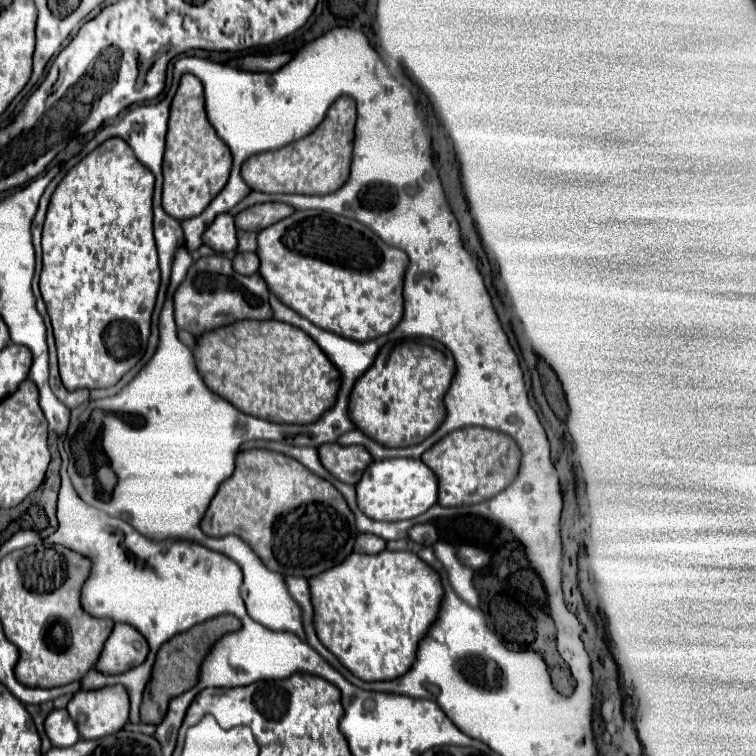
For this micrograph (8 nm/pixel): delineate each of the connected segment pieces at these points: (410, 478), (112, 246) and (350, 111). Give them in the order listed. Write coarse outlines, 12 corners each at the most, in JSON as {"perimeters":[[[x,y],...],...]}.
{"perimeters":[[[416,458],[374,460],[356,486],[372,520],[410,520],[438,500]],[[110,138],[58,184],[40,292],[66,390],[144,356],[154,174]],[[356,102],[242,164],[268,194],[330,194],[350,176]]]}

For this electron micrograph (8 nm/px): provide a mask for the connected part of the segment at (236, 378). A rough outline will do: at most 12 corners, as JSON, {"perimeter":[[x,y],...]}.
{"perimeter":[[242,320],[194,348],[238,410],[310,424],[340,372],[300,328]]}

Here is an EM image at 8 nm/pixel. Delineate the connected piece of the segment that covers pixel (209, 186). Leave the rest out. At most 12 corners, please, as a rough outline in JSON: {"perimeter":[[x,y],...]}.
{"perimeter":[[184,74],[170,108],[164,210],[198,216],[226,186],[232,152]]}

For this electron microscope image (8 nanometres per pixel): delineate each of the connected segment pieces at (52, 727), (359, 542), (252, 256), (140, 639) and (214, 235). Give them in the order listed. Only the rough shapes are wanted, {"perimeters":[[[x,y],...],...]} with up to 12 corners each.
{"perimeters":[[[66,708],[52,710],[44,722],[52,746],[80,740]],[[360,534],[354,550],[378,554],[386,542],[374,534]],[[238,252],[234,270],[240,274],[258,272],[256,252]],[[116,624],[96,670],[126,672],[150,646],[130,624]],[[222,214],[202,236],[216,252],[238,248],[232,214]]]}

